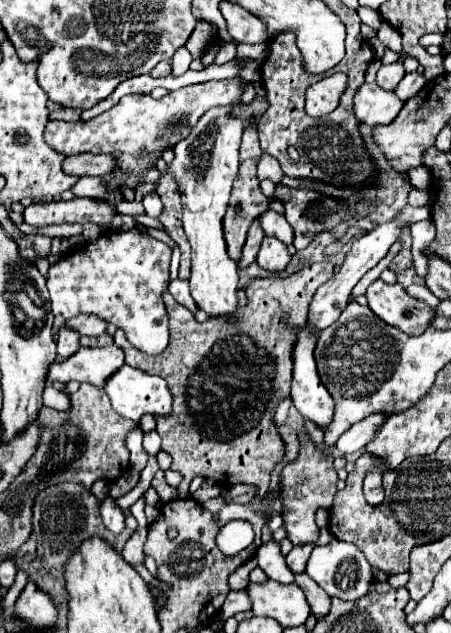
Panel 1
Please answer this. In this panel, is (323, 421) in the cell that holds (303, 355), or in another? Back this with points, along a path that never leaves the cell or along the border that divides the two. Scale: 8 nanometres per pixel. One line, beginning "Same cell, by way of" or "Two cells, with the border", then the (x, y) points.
Same cell, by way of (321, 416)

